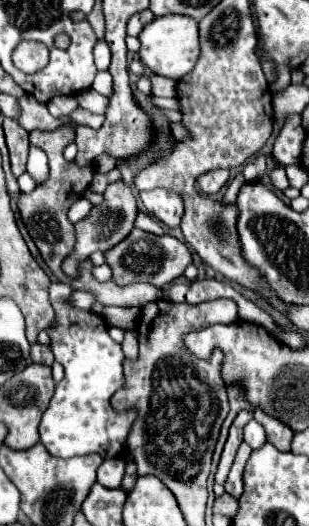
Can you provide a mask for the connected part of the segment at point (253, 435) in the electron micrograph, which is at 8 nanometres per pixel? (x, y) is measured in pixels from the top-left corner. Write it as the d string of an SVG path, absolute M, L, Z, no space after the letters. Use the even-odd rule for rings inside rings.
M255 419L245 425L245 441L251 445L251 449L259 449L265 443L265 431Z

